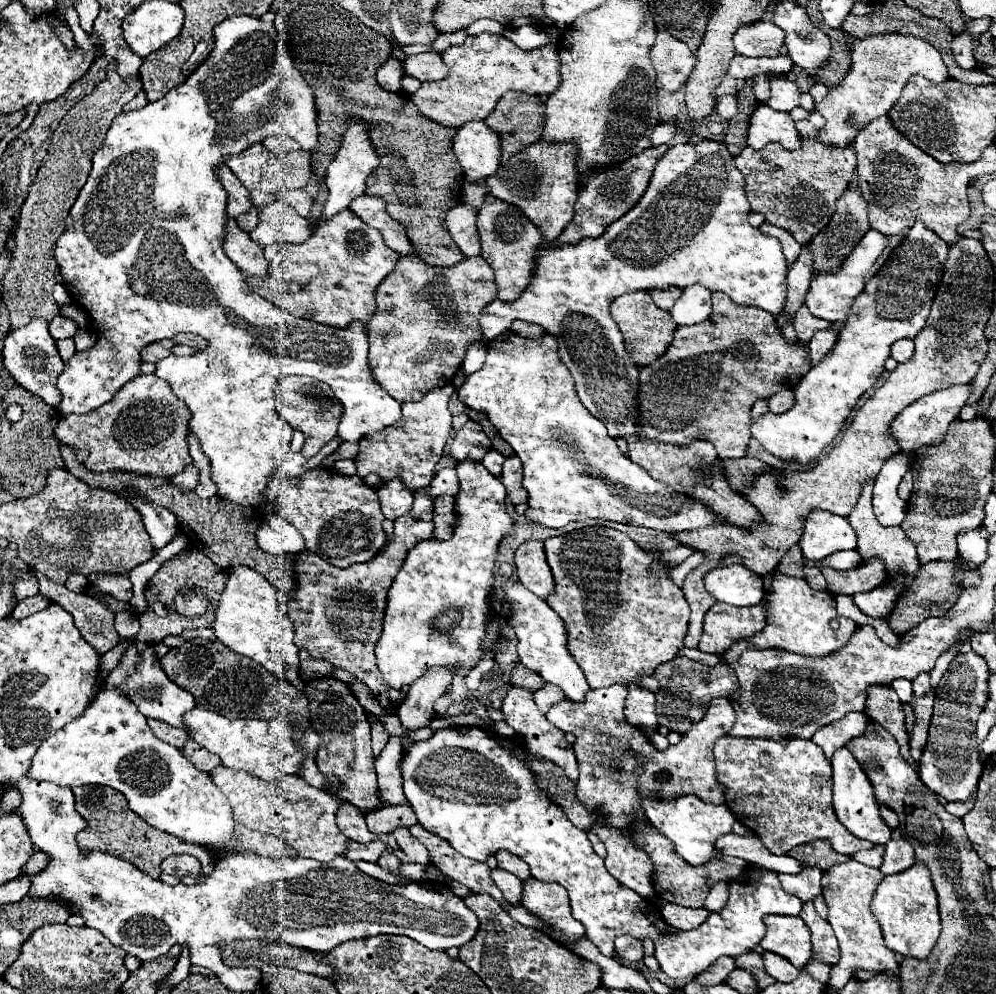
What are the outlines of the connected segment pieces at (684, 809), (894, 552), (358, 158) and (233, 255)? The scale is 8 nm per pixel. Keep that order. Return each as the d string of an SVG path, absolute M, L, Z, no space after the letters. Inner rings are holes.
M681 797L673 803L657 803L657 801L645 799L645 811L647 811L649 823L657 831L661 831L675 845L677 855L683 857L683 861L687 861L693 867L701 865L703 861L709 861L711 853L715 853L715 841L719 837L731 833L731 829L735 834L742 836L752 834L739 821L735 822L735 817L733 817L733 813L729 811L727 805L701 803L697 797Z
M865 483L863 493L861 493L861 501L855 505L851 515L847 517L851 527L855 529L855 535L857 535L857 551L859 551L863 561L869 561L869 559L875 559L875 557L881 559L885 563L885 571L887 571L889 579L905 577L905 585L903 585L903 593L905 593L909 589L909 585L913 583L913 579L917 577L917 571L921 567L919 561L917 561L917 551L915 551L915 545L907 539L907 535L903 533L901 527L883 527L875 519L875 513L873 513L873 507L871 507L871 489L873 489L873 483Z
M351 119L351 125L349 125L349 129L343 135L343 145L337 151L333 163L329 163L329 167L327 167L325 181L327 181L327 187L329 187L329 199L327 199L325 209L323 209L323 213L321 213L319 219L329 219L329 217L337 215L339 211L343 211L343 209L349 207L351 199L363 195L365 193L365 181L367 181L369 173L377 165L379 165L379 157L377 157L371 141L367 137L365 125L359 119Z
M229 219L225 223L225 239L223 249L227 257L247 275L261 277L267 271L267 261L263 257L263 245L255 243L249 233L241 231L235 223L235 219Z

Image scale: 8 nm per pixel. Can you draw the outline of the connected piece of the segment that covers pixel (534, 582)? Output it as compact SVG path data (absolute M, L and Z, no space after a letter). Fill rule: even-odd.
M541 541L523 543L515 553L515 563L517 563L519 581L529 591L533 591L541 599L547 599L553 593L555 589L553 575Z

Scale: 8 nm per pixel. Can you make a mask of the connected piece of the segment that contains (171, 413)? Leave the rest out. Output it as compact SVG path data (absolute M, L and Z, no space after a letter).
M137 375L99 409L85 415L62 416L54 433L60 443L89 449L85 461L89 471L131 471L167 479L191 463L187 429L189 411L169 391L169 385L155 375Z

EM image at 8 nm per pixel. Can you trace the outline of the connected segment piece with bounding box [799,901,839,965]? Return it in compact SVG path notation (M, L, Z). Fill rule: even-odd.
M811 901L803 903L803 909L799 915L811 931L811 943L813 943L815 957L825 963L835 965L839 959L839 945L837 945L837 939L833 935L833 929L829 927L829 923L817 915Z

